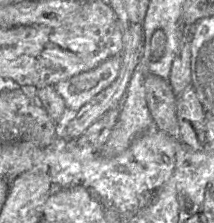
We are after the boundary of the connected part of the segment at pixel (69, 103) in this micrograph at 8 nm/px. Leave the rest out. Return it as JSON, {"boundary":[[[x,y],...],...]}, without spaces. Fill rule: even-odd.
{"boundary":[[[119,54],[94,69],[57,83],[55,89],[65,102],[65,120],[72,119],[85,104],[109,87],[116,80],[121,65],[122,57]]]}

